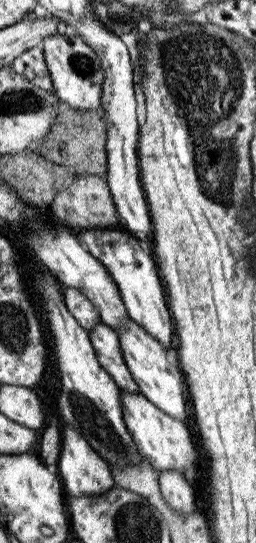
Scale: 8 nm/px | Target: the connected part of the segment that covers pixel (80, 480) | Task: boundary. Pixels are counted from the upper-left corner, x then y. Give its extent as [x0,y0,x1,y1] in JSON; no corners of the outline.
[58,423,115,496]

